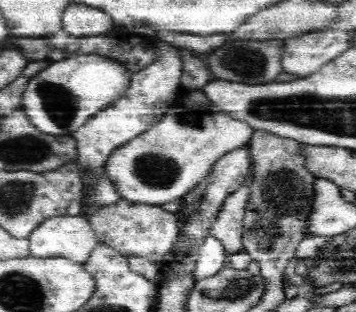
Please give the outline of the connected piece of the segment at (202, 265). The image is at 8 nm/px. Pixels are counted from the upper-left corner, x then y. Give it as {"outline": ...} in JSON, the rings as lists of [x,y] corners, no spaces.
{"outline":[[[207,234],[205,240],[194,248],[192,275],[198,281],[201,278],[217,274],[227,264],[229,257],[220,242],[211,234]]]}

